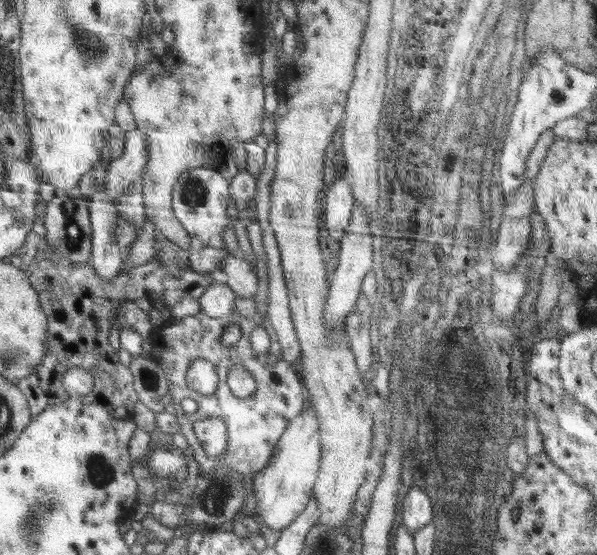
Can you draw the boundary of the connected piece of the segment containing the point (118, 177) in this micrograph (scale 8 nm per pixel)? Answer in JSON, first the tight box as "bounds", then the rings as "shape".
{"bounds":[105,128,148,203],"shape":[[[135,128],[126,132],[123,154],[110,162],[105,176],[105,193],[116,203],[121,195],[127,195],[133,181],[141,179],[148,161],[146,136]]]}

